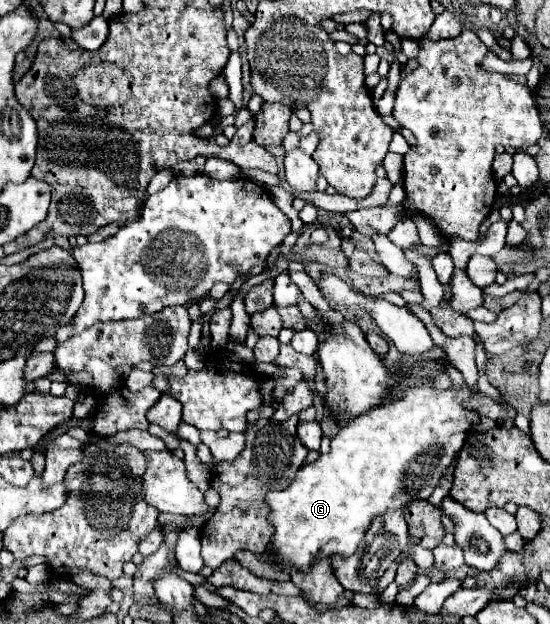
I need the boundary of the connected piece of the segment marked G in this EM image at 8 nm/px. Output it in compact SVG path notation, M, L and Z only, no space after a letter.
M423 381L417 387L407 389L399 401L377 407L341 427L331 441L331 451L327 455L321 455L313 465L301 467L295 481L287 489L271 491L265 497L269 505L267 519L275 529L271 539L271 553L275 555L273 563L291 565L307 573L319 559L333 555L349 557L357 551L373 517L383 515L385 511L403 509L411 501L427 499L453 457L459 453L471 425L479 423L479 415L463 407L463 401L473 395L477 395L477 391L471 387L451 387L443 393L435 393L433 381Z

